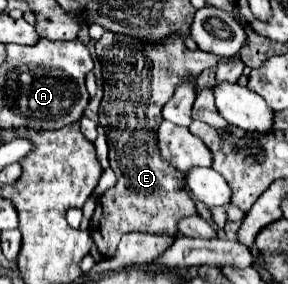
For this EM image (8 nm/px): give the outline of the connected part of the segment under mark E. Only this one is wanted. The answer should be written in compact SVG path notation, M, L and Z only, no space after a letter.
M104 32L104 36L96 42L96 54L102 64L104 74L104 98L100 106L100 124L106 128L108 146L110 146L110 166L116 172L116 186L110 188L96 204L96 212L90 220L90 234L94 244L98 246L104 258L112 258L116 246L126 232L150 232L150 234L178 234L178 220L184 216L196 214L194 202L186 192L184 174L170 166L164 158L158 156L158 126L162 118L162 106L172 98L178 82L186 80L186 76L196 76L206 68L218 66L218 62L228 62L230 58L218 58L210 52L188 50L184 46L184 38L170 36L160 44L144 44L136 38L114 36L112 32Z

